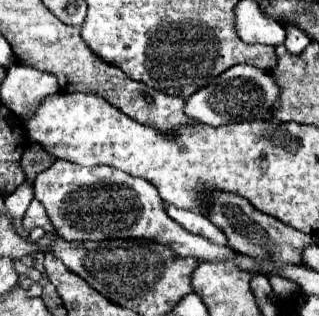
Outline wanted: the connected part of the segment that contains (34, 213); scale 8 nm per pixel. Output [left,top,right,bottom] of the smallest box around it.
[22,199,54,233]

